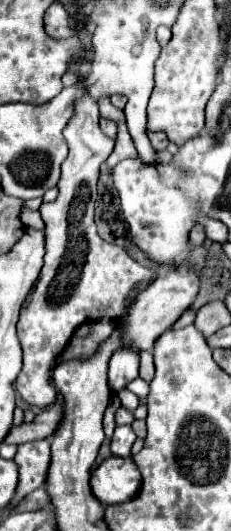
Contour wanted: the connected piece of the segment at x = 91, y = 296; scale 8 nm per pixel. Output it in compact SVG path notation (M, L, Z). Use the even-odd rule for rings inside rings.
M82 97L76 101L76 115L64 129L70 153L62 163L62 179L58 183L60 193L56 201L42 203L40 207L46 223L46 253L40 277L20 307L18 337L22 343L24 365L16 379L16 391L34 407L48 407L54 403L48 367L66 347L70 335L80 325L98 317L118 317L132 287L156 275L152 269L136 263L122 247L100 239L96 233L94 201L98 171L114 149L114 139L100 131L98 119L100 111L94 99Z

